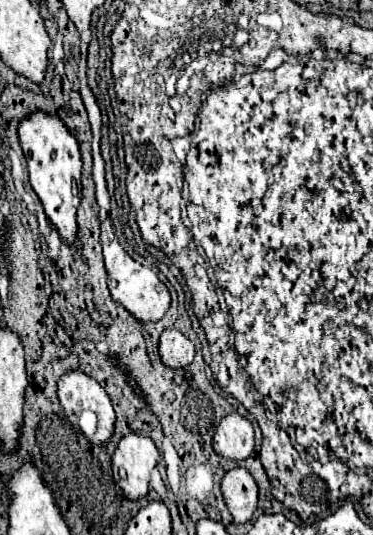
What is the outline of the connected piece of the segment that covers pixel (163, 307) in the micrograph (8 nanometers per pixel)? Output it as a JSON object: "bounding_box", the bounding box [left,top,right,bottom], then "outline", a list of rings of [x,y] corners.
{"bounding_box":[79,51,171,321],"outline":[[[81,51],[81,61],[79,61],[79,83],[81,83],[81,99],[85,103],[85,109],[89,113],[89,123],[91,123],[91,131],[93,131],[93,181],[97,187],[97,203],[99,203],[99,223],[101,223],[101,247],[103,247],[103,257],[105,257],[105,269],[107,269],[107,277],[109,277],[109,291],[111,297],[121,303],[135,319],[139,321],[159,321],[171,303],[169,291],[167,287],[159,281],[159,277],[149,269],[143,267],[141,263],[133,261],[127,251],[119,245],[119,239],[115,237],[113,225],[111,225],[111,217],[109,217],[109,193],[105,187],[105,167],[103,167],[103,157],[99,151],[99,141],[101,141],[101,111],[99,105],[87,85],[87,51]]]}

